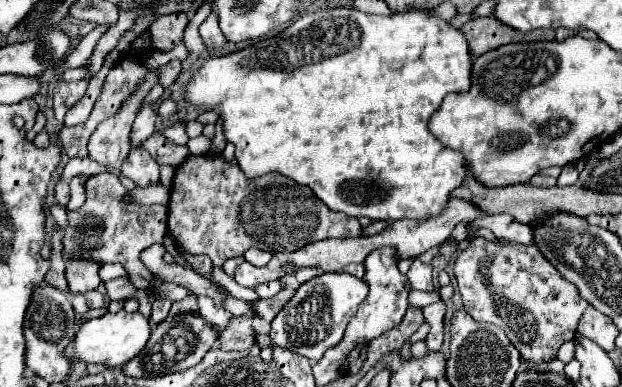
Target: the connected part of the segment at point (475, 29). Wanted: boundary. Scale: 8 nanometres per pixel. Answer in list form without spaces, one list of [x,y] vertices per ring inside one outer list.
[[[495,16],[475,18],[475,20],[467,22],[461,30],[467,36],[467,42],[469,42],[473,56],[481,56],[487,50],[495,50],[495,48],[509,44],[509,42],[531,42],[531,40],[553,40],[555,38],[553,30],[519,32],[515,28],[505,26]]]

